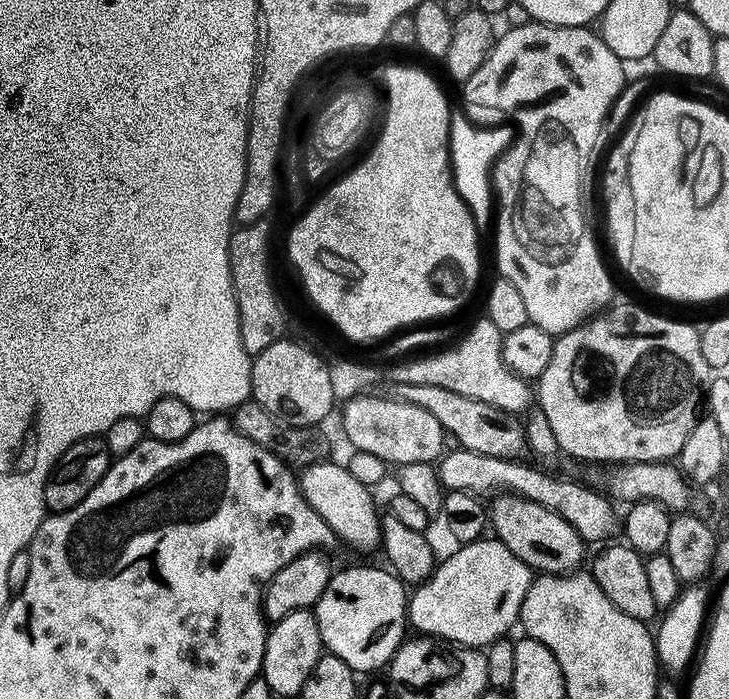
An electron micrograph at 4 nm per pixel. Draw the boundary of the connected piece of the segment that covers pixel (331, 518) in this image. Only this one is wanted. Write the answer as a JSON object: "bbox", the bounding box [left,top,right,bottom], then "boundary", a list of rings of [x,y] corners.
{"bbox":[299,462,381,552],"boundary":[[[317,462],[308,465],[299,473],[300,492],[306,502],[324,519],[326,526],[334,530],[337,541],[353,544],[356,548],[368,552],[371,548],[379,549],[381,513],[376,512],[376,504],[372,501],[373,493],[362,482],[357,482],[354,474],[350,474],[343,463],[324,464]]]}

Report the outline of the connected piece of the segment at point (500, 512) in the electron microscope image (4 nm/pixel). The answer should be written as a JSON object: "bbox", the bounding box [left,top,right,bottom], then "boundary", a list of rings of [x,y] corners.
{"bbox":[490,494,586,574],"boundary":[[[500,494],[492,502],[493,504],[490,504],[490,528],[495,539],[501,540],[506,550],[522,558],[522,562],[526,562],[529,568],[540,574],[571,574],[583,565],[580,563],[584,560],[586,542],[578,534],[578,530],[574,530],[574,526],[566,522],[566,518],[558,518],[554,510],[546,510],[546,506],[538,506],[538,502],[530,502],[521,496]]]}

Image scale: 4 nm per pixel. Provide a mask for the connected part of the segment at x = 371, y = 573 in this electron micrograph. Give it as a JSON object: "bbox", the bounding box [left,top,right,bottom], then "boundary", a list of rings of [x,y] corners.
{"bbox":[314,564,409,674],"boundary":[[[360,564],[357,568],[333,571],[330,582],[326,582],[326,590],[322,590],[322,598],[318,598],[314,609],[325,649],[331,655],[342,658],[342,662],[346,662],[346,666],[350,666],[357,674],[372,672],[375,668],[383,669],[391,662],[392,656],[406,636],[404,628],[406,629],[408,619],[409,593],[395,572],[384,568],[371,568],[368,564]]]}

